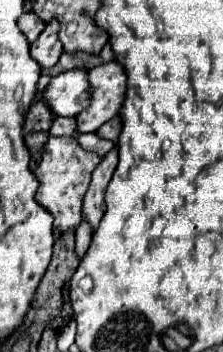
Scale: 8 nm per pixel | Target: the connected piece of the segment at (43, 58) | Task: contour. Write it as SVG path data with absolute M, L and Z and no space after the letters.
M50 20L42 32L42 36L36 38L36 42L30 44L30 54L32 58L42 66L42 68L52 68L60 54L64 52L62 42L58 38L58 20Z

